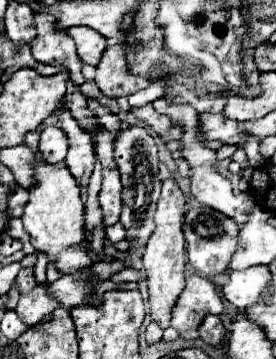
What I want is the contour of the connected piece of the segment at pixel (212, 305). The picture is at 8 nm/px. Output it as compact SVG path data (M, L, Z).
M199 275L185 277L185 289L181 297L177 297L177 305L173 305L173 319L171 327L175 327L181 337L195 339L197 327L207 313L221 313L223 299L221 287L211 279L203 279Z

